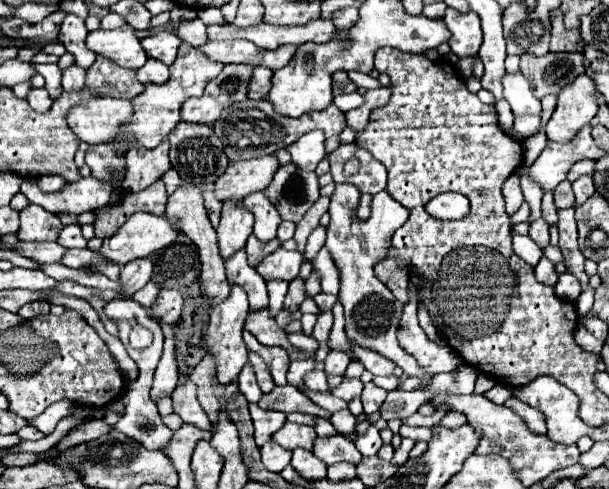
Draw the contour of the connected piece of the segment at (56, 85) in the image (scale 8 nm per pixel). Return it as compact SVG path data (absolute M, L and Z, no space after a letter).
M35 65L35 69L45 77L45 89L49 91L49 97L57 99L63 93L61 69L57 65Z

